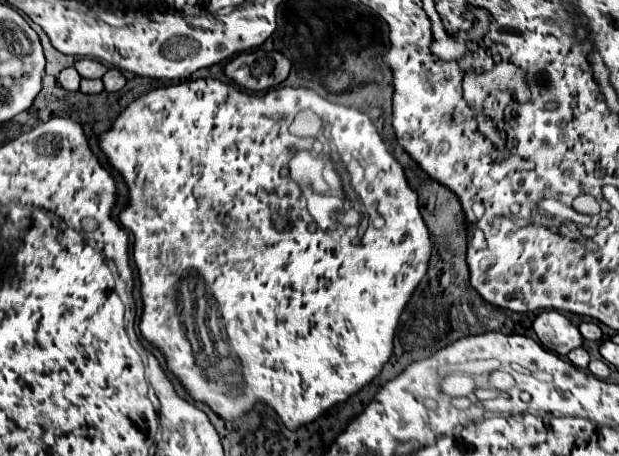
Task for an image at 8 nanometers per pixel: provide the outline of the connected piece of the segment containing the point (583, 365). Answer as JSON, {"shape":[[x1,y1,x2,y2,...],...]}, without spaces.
{"shape":[[583,347,573,349,573,351,567,355,567,359,569,359,575,367,579,367,579,369,587,369,587,365,589,365,589,361,591,361,589,353,587,353]]}

